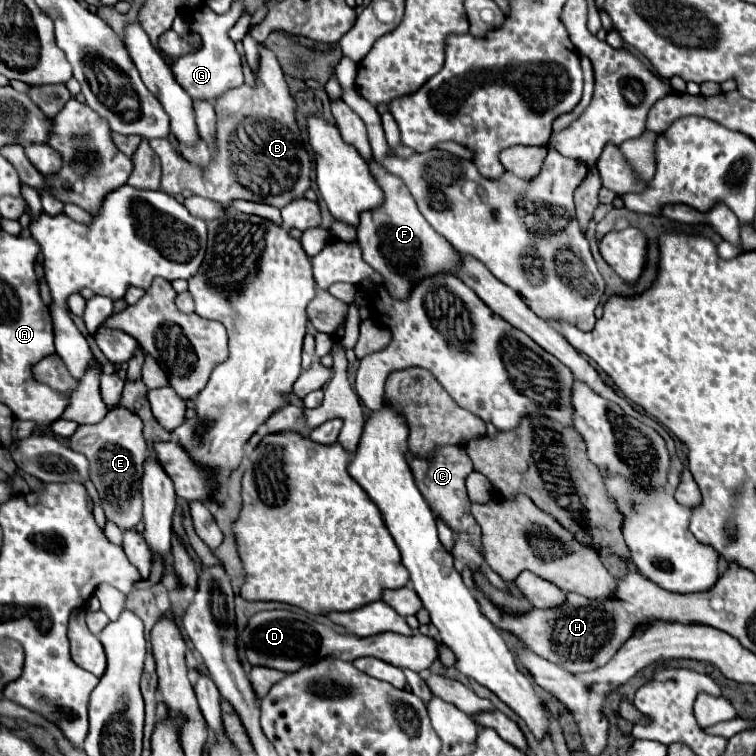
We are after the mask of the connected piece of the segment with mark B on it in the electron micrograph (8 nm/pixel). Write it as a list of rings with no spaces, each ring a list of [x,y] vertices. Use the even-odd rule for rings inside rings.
[[[259,45],[255,85],[243,83],[241,87],[225,91],[215,101],[215,113],[219,119],[215,135],[219,151],[207,167],[199,167],[181,157],[169,139],[149,139],[151,149],[161,159],[161,189],[165,193],[191,191],[193,195],[217,201],[223,211],[229,211],[235,199],[267,203],[281,209],[285,203],[305,195],[311,185],[311,163],[295,121],[295,101],[271,49]]]

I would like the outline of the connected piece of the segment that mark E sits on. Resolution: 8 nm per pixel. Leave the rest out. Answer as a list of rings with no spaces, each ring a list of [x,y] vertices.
[[[117,407],[97,425],[79,425],[69,439],[69,447],[87,457],[91,481],[99,493],[107,521],[113,521],[121,529],[133,529],[141,521],[141,477],[149,451],[143,439],[143,421],[135,413]]]

